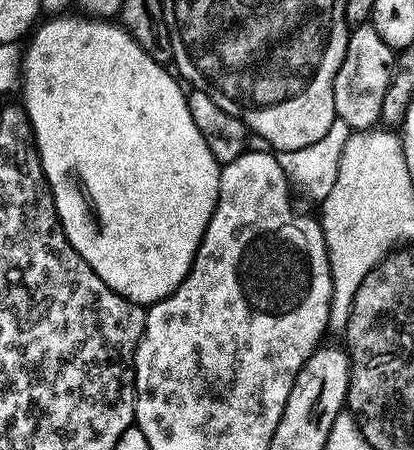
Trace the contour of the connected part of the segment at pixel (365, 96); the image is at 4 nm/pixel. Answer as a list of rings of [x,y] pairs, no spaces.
[[[371,23],[357,24],[348,33],[346,54],[334,78],[334,110],[336,119],[346,122],[349,130],[372,130],[381,123],[382,98],[392,81],[397,53],[382,42],[380,31]]]

